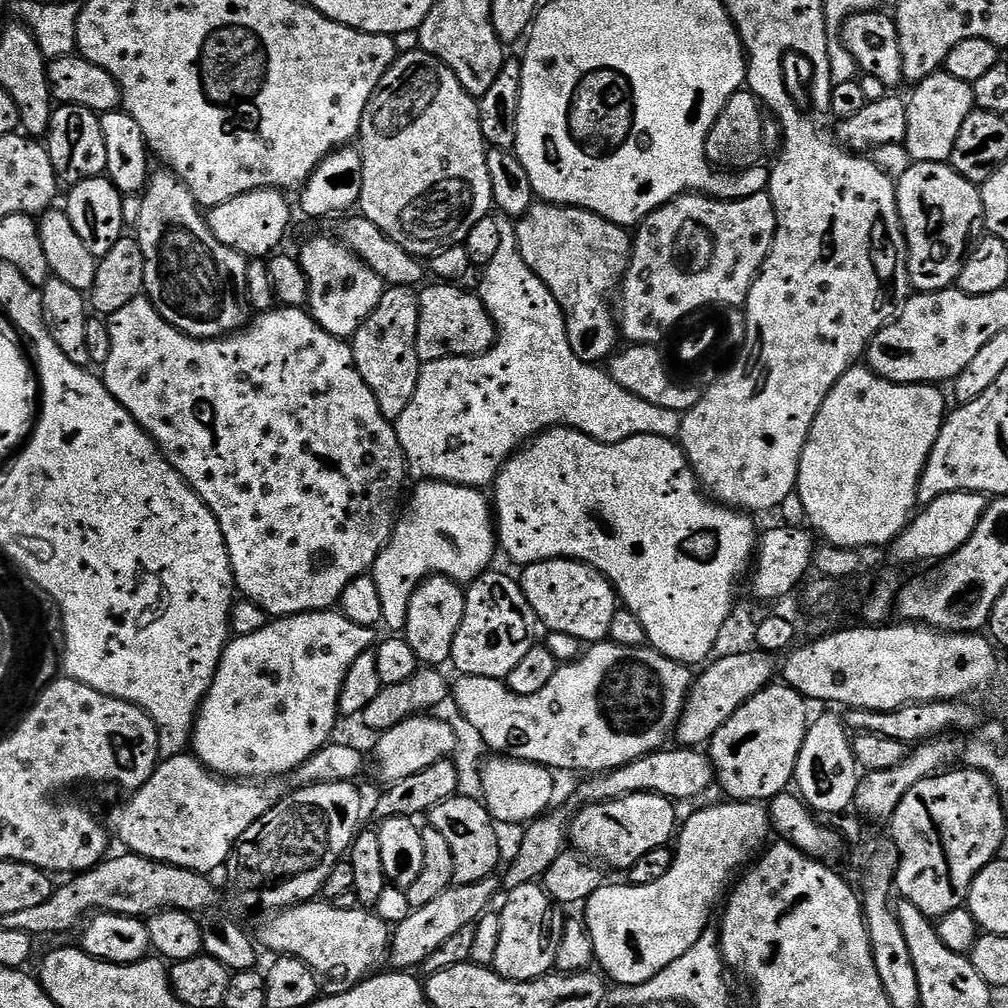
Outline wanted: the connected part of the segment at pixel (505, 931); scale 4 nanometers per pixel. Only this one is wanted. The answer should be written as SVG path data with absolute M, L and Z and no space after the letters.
M539 883L523 884L507 893L508 901L498 917L500 933L494 971L507 980L536 980L556 967L558 920L554 901Z

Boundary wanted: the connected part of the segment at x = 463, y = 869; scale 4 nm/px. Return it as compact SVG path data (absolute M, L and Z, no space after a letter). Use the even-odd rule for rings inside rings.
M457 794L446 798L446 802L438 802L426 813L427 823L438 834L443 834L450 850L454 854L453 884L473 884L482 882L493 875L501 867L500 836L496 833L497 821L492 819L488 809L479 799L472 796ZM500 864L500 865L499 865Z

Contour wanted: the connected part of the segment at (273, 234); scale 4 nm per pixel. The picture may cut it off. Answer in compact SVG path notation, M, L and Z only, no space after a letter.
M263 188L238 194L218 206L207 209L208 228L230 250L241 252L246 258L267 258L277 251L292 224L292 208L279 188Z

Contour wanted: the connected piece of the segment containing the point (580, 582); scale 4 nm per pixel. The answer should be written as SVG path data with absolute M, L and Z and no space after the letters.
M543 560L527 565L518 576L526 602L534 610L537 621L545 624L548 632L570 634L589 645L608 640L610 622L618 611L618 597L612 583L598 570L581 560Z

